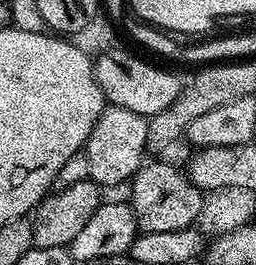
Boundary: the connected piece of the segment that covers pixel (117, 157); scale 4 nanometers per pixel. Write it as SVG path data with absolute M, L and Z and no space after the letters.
M107 104L84 146L84 158L86 157L86 165L90 168L89 180L99 187L118 185L121 181L129 182L142 168L147 156L145 153L148 153L147 118L136 115L136 111L128 111L128 107Z

